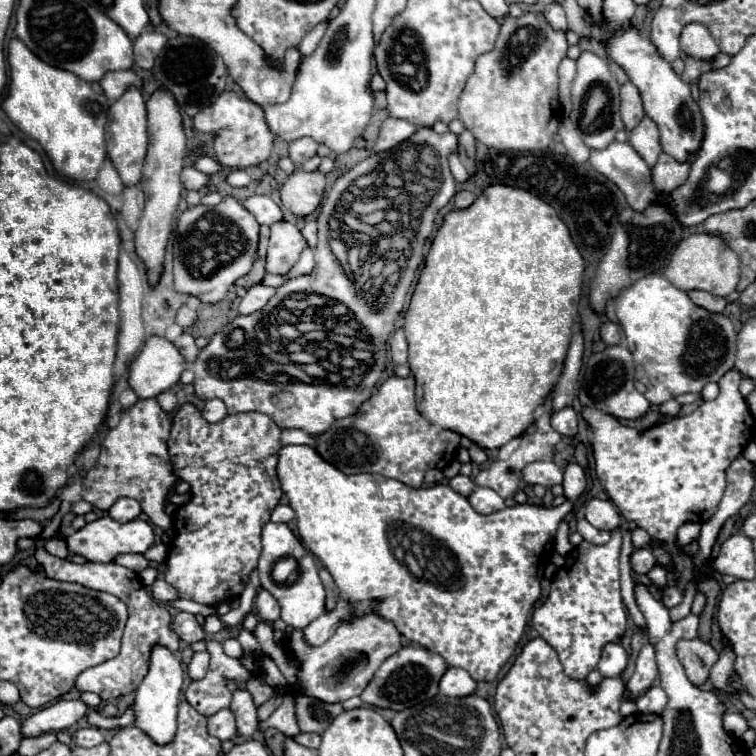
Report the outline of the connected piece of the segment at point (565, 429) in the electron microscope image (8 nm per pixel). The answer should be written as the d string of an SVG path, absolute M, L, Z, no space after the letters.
M564 407L552 415L552 427L566 437L574 437L578 433L576 427L576 411L572 407Z

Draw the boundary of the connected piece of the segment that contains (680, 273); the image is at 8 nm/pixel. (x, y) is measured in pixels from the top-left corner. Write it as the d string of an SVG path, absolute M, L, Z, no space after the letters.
M694 233L680 241L676 251L672 253L672 259L670 259L664 275L674 287L678 287L682 291L700 289L700 291L708 291L712 295L728 297L738 285L740 261L738 261L738 255L722 241L722 237L710 235L710 233Z

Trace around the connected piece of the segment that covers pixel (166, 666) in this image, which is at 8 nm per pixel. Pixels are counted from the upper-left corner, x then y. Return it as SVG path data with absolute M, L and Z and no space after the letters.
M162 647L152 649L150 657L150 671L144 677L144 681L136 689L134 699L134 727L144 731L156 745L168 745L176 735L176 713L180 703L180 691L182 691L182 665L174 653Z

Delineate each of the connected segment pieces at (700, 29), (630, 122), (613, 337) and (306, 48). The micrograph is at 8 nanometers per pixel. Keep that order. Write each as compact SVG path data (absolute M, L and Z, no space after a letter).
M690 23L690 25L686 25L686 29L682 29L680 49L688 57L704 59L704 61L710 61L720 53L720 49L718 49L716 41L712 39L710 31L700 23Z
M626 81L626 83L620 87L620 99L622 99L620 115L622 115L622 121L624 121L624 125L626 125L626 131L630 131L630 129L634 129L634 125L638 125L638 121L644 117L644 107L642 107L640 91L636 89L634 83Z
M606 321L606 323L602 325L602 329L600 329L600 337L602 337L602 341L604 341L608 347L610 347L610 345L620 345L620 343L622 343L620 327L614 325L614 323L610 323L610 321Z
M328 19L326 21L322 21L322 23L318 23L304 39L302 39L302 43L300 43L300 53L302 53L302 59L304 57L308 57L310 53L314 53L314 49L316 49L316 45L318 45L318 41L322 39L322 35L324 35L324 31L326 31L326 27L328 27Z

